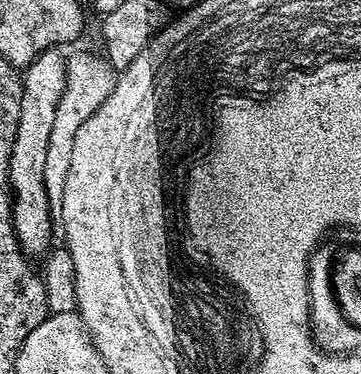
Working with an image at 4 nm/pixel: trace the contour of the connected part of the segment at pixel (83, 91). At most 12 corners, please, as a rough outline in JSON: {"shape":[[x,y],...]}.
{"shape":[[100,53],[69,54],[43,184],[63,204],[75,132],[111,96],[118,71]]}

